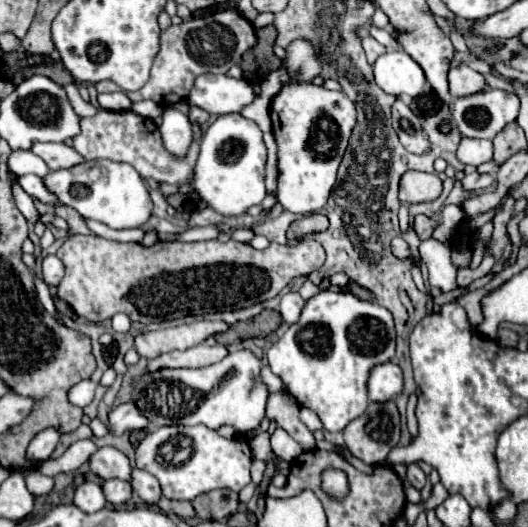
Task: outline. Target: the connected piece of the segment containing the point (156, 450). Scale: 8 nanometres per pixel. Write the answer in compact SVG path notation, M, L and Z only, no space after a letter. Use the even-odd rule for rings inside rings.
M204 425L196 427L158 427L136 447L136 467L152 473L168 499L192 501L212 489L240 491L250 483L252 451L242 439L224 439L218 431Z

